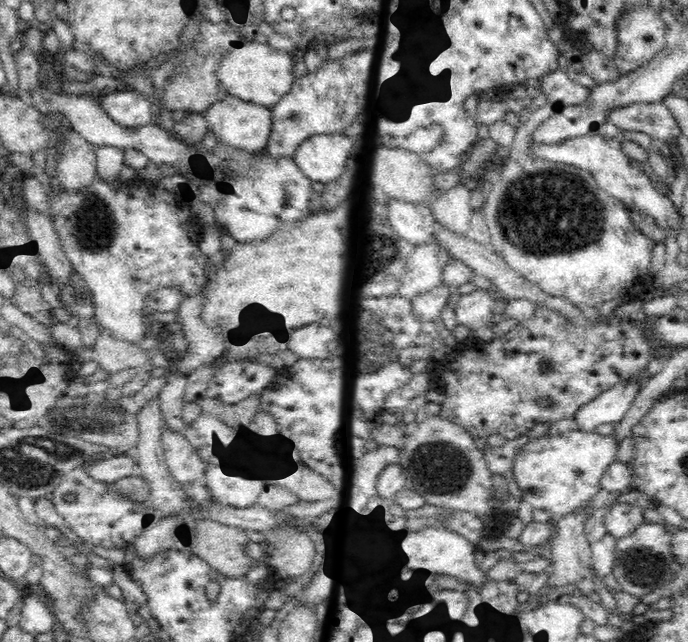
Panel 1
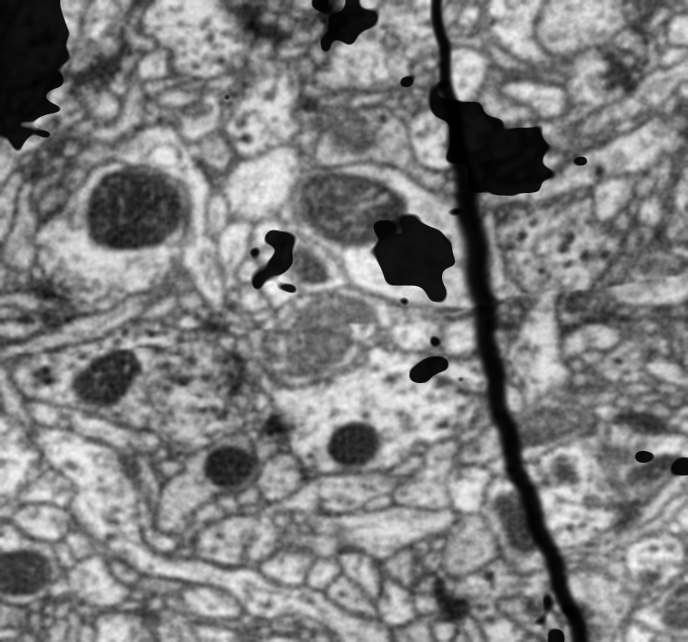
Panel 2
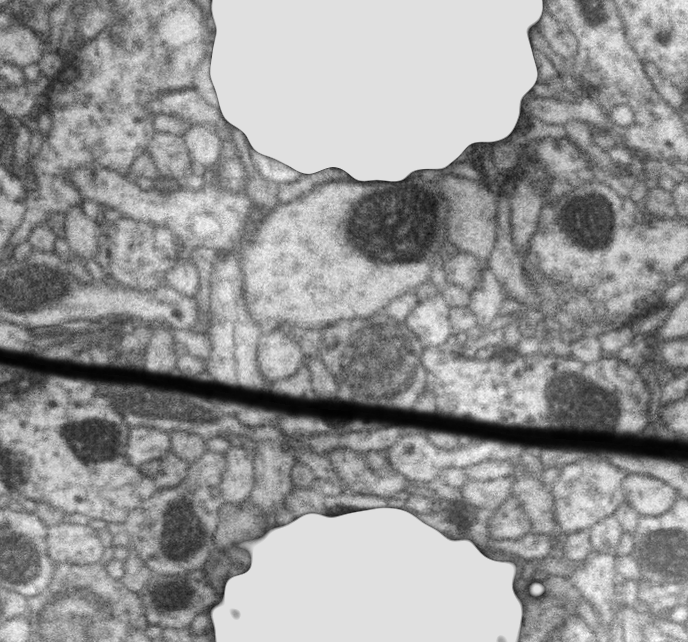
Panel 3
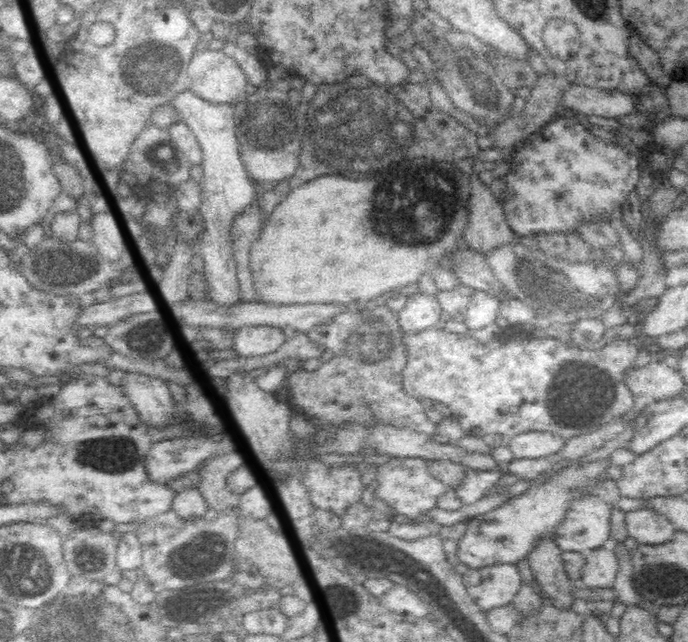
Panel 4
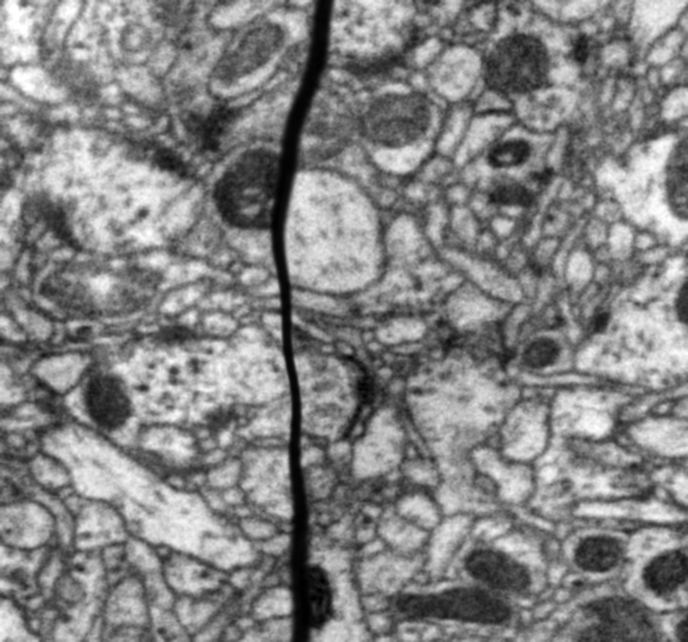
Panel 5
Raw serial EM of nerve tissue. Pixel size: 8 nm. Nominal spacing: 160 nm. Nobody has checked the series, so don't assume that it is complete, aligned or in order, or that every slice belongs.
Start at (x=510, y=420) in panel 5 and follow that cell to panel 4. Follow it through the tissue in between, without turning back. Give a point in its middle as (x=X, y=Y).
(x=151, y=397)

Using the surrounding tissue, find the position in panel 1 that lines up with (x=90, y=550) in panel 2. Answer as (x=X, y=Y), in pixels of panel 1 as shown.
(x=579, y=549)

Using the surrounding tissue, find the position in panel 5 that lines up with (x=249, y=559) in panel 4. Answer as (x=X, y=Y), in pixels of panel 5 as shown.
(x=436, y=566)

